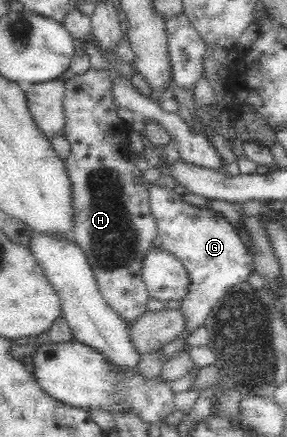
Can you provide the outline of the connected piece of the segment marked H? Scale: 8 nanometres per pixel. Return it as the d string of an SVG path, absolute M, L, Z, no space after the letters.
M91 67L86 74L78 74L69 79L70 80L65 83L65 96L63 99L64 130L62 130L62 133L70 143L70 155L65 159L65 164L71 182L71 189L73 190L73 221L75 226L73 228L73 240L84 253L86 253L87 261L90 263L90 266L92 266L94 278L96 279L98 289L100 289L100 294L104 302L106 302L114 312L118 313L120 318L130 324L137 316L148 311L147 303L150 298L148 289L146 289L141 275L143 257L145 253L152 248L152 240L154 240L154 236L157 235L156 221L154 221L154 217L152 217L152 213L150 213L147 189L148 182L144 178L143 172L134 164L132 156L128 156L126 146L124 146L124 142L122 142L122 136L124 136L124 134L122 134L122 118L118 117L119 107L116 105L114 99L113 82L111 82L109 72L107 72L107 70L96 70Z

